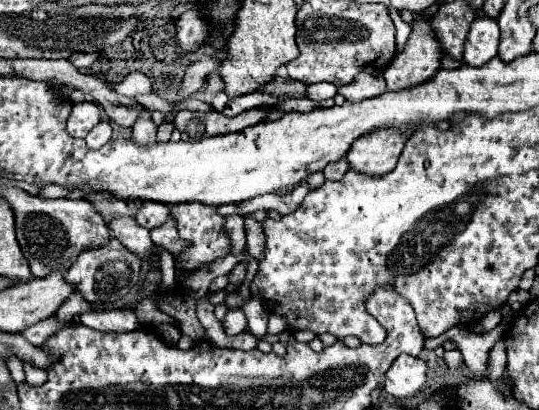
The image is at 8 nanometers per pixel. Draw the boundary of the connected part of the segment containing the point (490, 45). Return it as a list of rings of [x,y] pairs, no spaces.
[[[478,16],[466,34],[464,62],[470,66],[486,64],[498,54],[498,44],[500,44],[498,22],[488,16]]]

